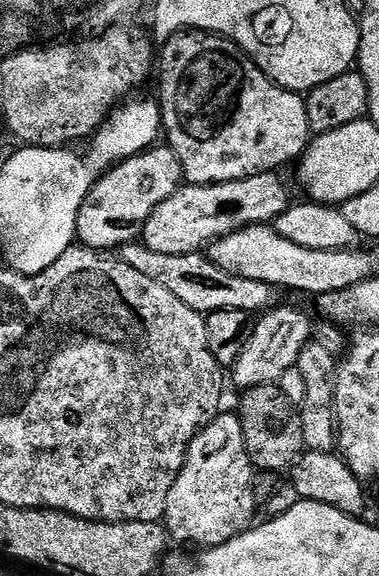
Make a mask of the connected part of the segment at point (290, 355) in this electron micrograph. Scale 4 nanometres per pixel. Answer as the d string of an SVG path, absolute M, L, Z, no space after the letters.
M283 304L276 305L262 313L250 329L249 338L239 358L231 366L233 380L244 390L257 385L278 383L281 375L296 367L299 354L312 339L311 320Z

